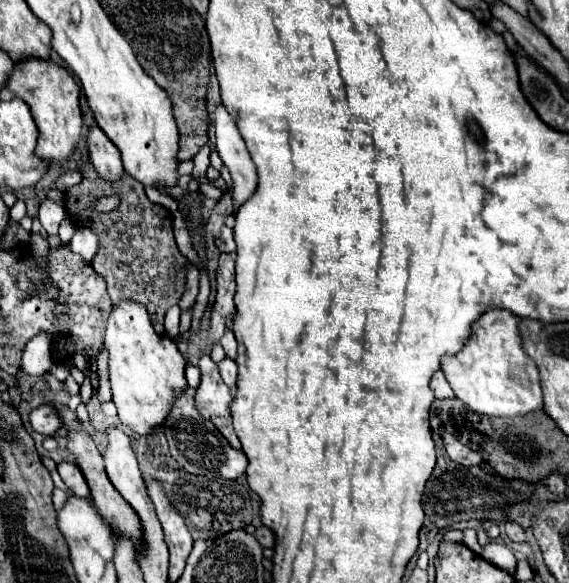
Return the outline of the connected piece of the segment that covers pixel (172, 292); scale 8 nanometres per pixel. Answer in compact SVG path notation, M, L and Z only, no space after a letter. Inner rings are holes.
M87 158L79 160L79 172L83 174L83 180L65 192L65 210L73 226L89 228L99 236L99 248L91 260L93 270L107 280L107 290L113 304L123 300L141 302L149 312L155 332L165 334L165 312L181 300L189 264L189 260L177 250L171 212L159 204L153 204L145 196L141 182L133 180L125 172L115 182L105 180L97 174ZM103 196L117 196L119 206L111 212L95 212L93 204Z

